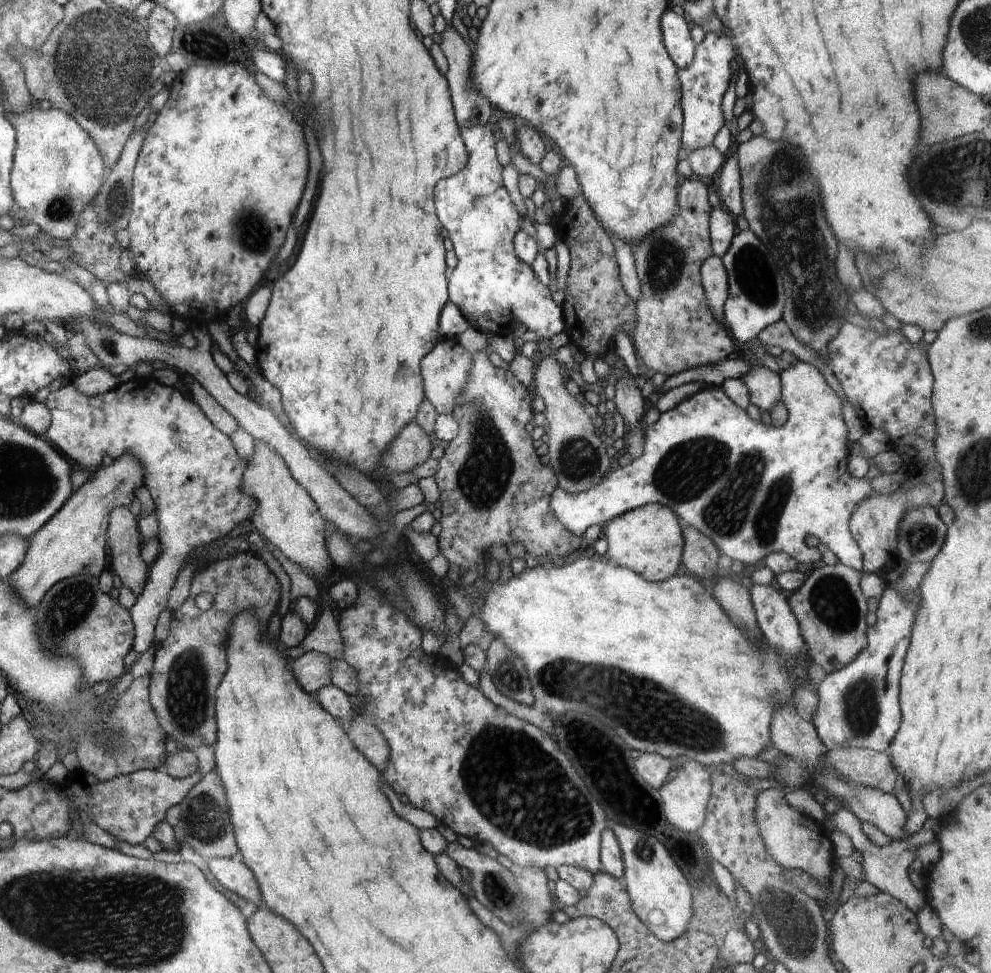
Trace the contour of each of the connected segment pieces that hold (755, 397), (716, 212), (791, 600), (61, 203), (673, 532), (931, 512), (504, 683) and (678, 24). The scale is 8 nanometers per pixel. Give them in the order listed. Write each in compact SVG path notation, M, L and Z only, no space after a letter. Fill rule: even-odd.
M750 366L740 380L748 387L749 399L761 410L770 410L775 402L782 400L783 392L778 373L768 367Z
M721 205L719 208L713 208L709 218L711 247L713 254L718 258L722 258L730 248L732 239L738 230L736 220L727 213L728 210Z
M842 563L836 565L820 564L810 568L804 584L793 593L787 595L787 601L792 610L792 614L798 621L803 639L806 644L806 652L812 662L823 668L825 672L833 673L843 666L852 662L862 649L866 648L866 619L865 615L869 611L866 604L866 596L861 589L861 578L864 570L857 571Z
M37 105L25 113L4 113L10 124L16 129L16 146L10 175L14 200L24 209L26 218L32 220L40 231L48 233L58 244L69 245L74 238L81 212L93 204L97 192L102 186L108 169L102 160L94 139L74 118L60 109L43 111Z
M645 504L611 518L604 527L602 537L608 542L606 556L612 563L629 568L652 583L665 581L678 572L684 546L682 522L667 506Z
M919 506L910 507L905 515L902 516L899 522L897 551L898 558L903 558L907 563L917 563L924 561L931 561L940 552L945 543L945 536L947 535L947 524L938 516L935 507L933 506Z
M494 637L485 655L485 668L498 692L518 704L536 706L524 662L507 648L500 637Z
M666 10L660 18L664 46L678 69L687 69L695 55L695 43L690 37L691 22L686 16Z

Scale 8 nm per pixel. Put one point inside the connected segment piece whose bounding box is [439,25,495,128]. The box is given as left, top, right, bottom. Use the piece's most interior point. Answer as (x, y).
(471, 108)

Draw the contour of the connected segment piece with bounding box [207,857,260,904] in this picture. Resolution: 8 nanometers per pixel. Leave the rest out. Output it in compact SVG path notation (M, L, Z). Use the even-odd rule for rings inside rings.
M222 857L209 859L207 863L211 873L222 886L244 900L254 902L254 904L260 902L260 892L258 892L254 874L242 862Z

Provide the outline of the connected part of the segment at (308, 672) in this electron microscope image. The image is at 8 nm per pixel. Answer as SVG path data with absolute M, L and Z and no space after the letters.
M308 651L291 664L298 684L311 695L331 684L330 657L318 651Z

